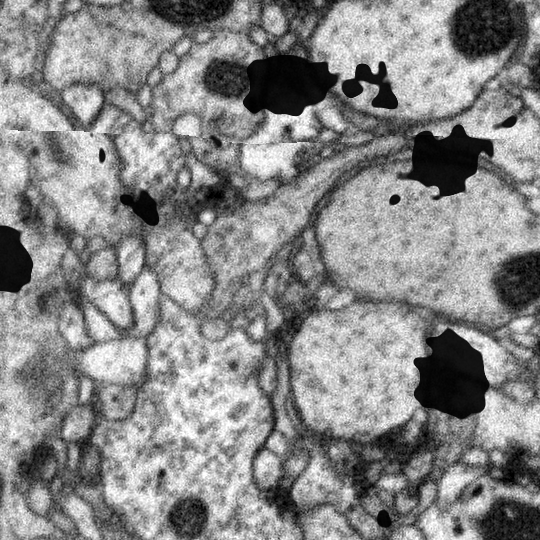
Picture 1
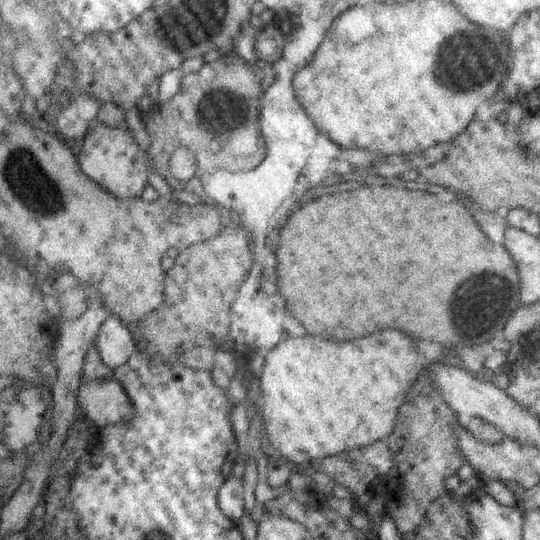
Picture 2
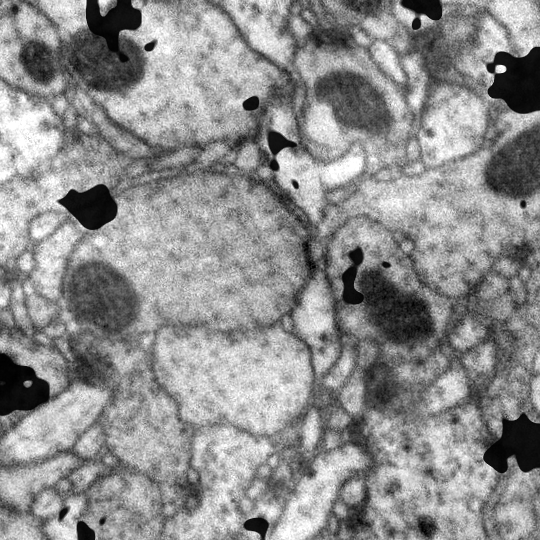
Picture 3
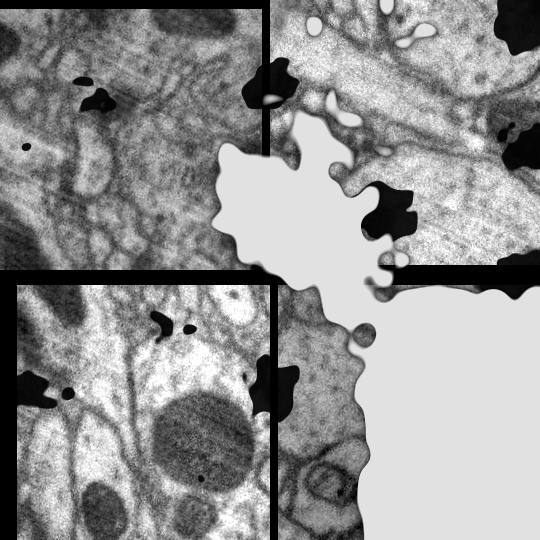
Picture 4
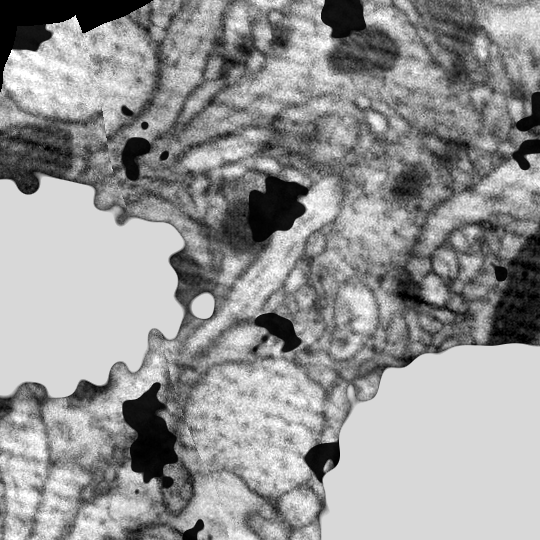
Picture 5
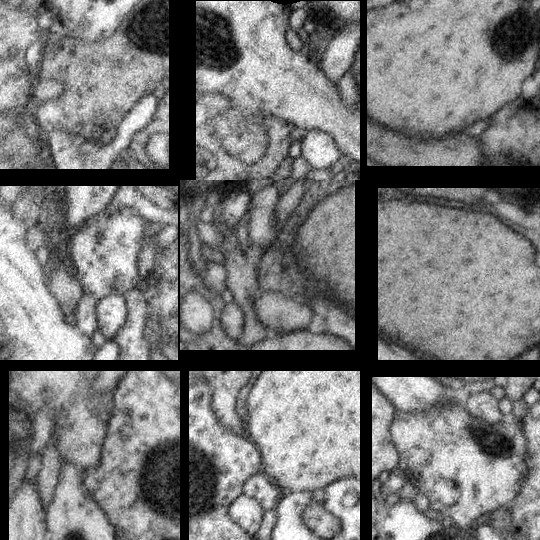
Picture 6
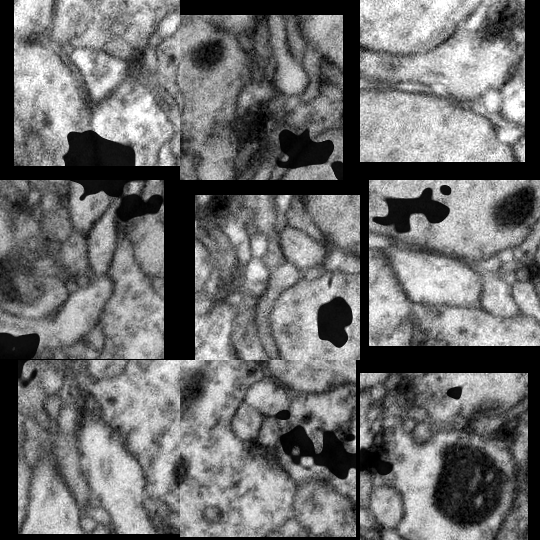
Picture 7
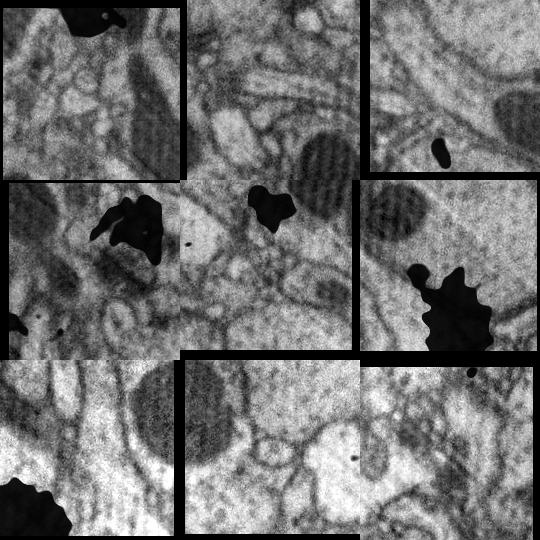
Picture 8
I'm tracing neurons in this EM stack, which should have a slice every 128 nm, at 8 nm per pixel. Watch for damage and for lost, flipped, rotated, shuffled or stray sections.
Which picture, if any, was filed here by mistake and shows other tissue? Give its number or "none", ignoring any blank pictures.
none

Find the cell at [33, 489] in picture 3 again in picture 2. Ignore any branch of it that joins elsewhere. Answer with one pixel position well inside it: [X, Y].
[529, 467]

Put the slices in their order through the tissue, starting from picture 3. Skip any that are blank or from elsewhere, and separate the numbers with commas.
3, 2, 1, 7, 6, 4, 5, 8

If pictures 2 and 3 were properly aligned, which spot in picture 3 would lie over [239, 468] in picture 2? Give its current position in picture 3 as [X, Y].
[343, 450]

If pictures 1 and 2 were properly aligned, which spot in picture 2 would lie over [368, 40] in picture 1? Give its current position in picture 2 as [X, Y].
[365, 68]

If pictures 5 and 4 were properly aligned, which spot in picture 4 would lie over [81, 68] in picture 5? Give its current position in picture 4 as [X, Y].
[475, 37]

